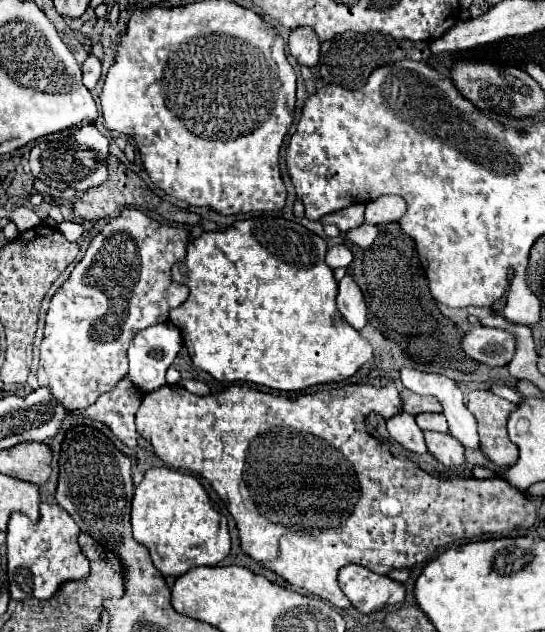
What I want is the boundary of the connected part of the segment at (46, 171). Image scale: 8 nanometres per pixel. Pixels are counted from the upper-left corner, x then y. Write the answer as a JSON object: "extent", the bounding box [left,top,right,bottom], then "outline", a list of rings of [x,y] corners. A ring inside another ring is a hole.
{"extent":[29,125,109,193],"outline":[[[83,125],[77,129],[65,129],[61,133],[37,139],[29,153],[29,167],[35,179],[43,181],[51,189],[75,189],[85,193],[91,187],[99,187],[107,181],[107,153],[109,141],[97,131],[95,125]]]}

